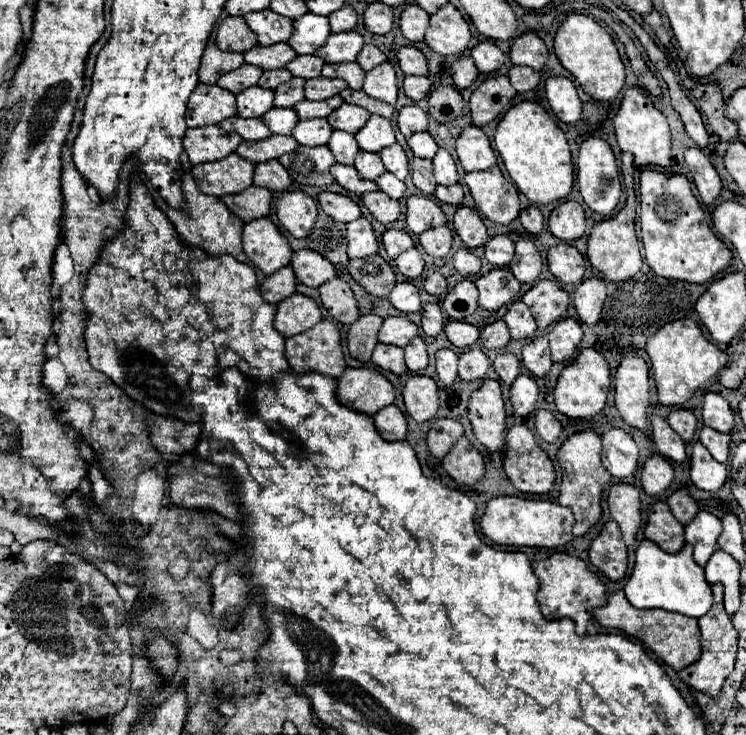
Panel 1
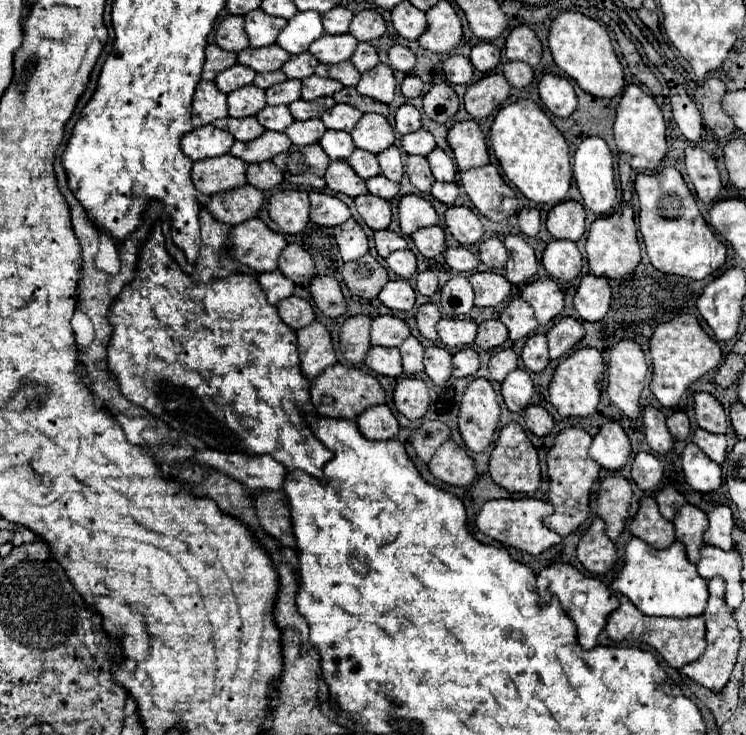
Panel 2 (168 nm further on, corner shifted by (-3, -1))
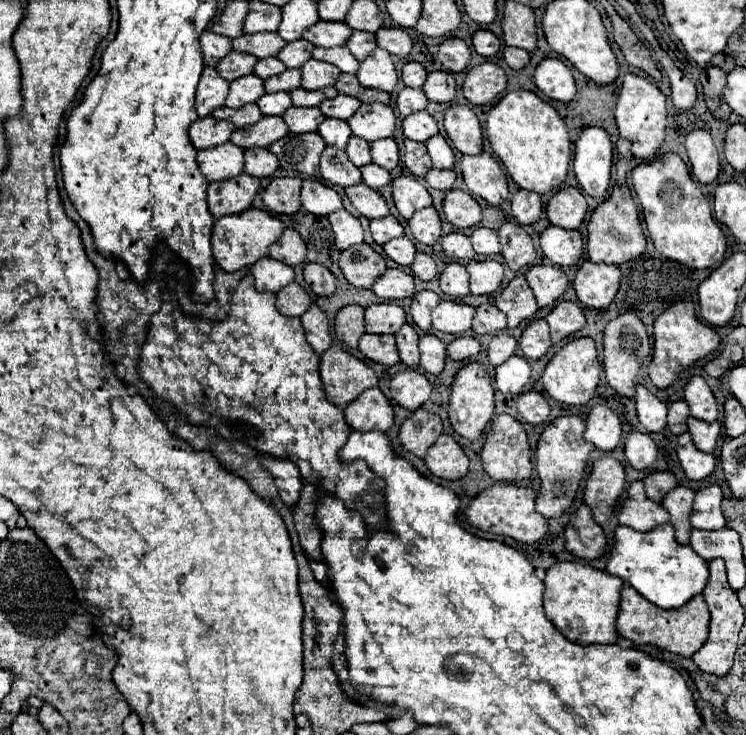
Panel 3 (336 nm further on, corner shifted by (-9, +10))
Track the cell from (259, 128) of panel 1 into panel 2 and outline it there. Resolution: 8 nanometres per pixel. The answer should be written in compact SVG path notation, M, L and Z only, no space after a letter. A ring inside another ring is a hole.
M250 116L250 118L222 118L222 120L214 120L212 122L216 128L222 128L226 132L230 132L236 140L242 140L242 142L250 142L258 136L262 136L264 128L260 126L260 122Z

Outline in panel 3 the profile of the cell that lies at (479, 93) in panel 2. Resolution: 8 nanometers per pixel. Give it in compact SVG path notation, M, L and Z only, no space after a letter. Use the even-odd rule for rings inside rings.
M492 61L474 65L468 71L466 81L462 85L462 93L472 105L486 105L504 91L506 91L506 73L500 65Z

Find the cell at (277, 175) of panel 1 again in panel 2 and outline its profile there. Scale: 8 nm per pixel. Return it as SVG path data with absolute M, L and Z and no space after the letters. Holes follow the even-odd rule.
M272 162L250 164L246 170L246 178L248 178L248 184L252 184L260 190L272 190L274 186L278 186L284 180L280 168L276 168Z

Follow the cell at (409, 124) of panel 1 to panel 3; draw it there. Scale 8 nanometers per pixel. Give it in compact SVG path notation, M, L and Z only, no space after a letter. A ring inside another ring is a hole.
M402 87L396 99L396 107L402 117L408 117L410 113L426 109L426 103L428 103L426 93L422 89L412 89L412 87Z

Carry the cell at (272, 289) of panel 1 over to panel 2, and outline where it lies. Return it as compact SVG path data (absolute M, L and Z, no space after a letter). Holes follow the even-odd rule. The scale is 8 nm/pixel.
M274 270L274 272L264 272L258 276L258 282L266 294L266 300L270 304L278 304L280 300L292 296L294 292L294 282L290 278L286 278L280 270Z

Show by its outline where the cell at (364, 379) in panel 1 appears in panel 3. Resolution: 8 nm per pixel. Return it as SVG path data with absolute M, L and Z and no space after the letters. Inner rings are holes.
M332 345L320 355L320 377L328 401L342 409L362 391L378 385L376 373L338 345Z

